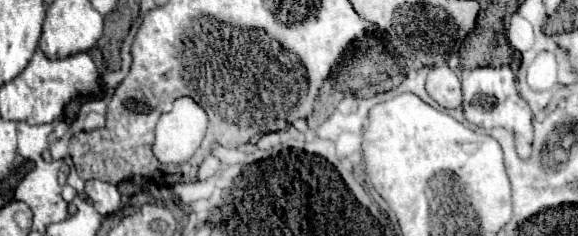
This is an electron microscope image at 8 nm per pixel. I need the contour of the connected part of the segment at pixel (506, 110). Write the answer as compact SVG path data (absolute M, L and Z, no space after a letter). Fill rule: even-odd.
M510 66L466 70L462 74L462 94L464 94L464 116L468 122L484 126L484 128L500 126L500 128L512 130L518 156L522 160L530 158L532 138L534 138L532 110L530 110L528 102L518 94L516 78L514 78L514 72L510 70Z

